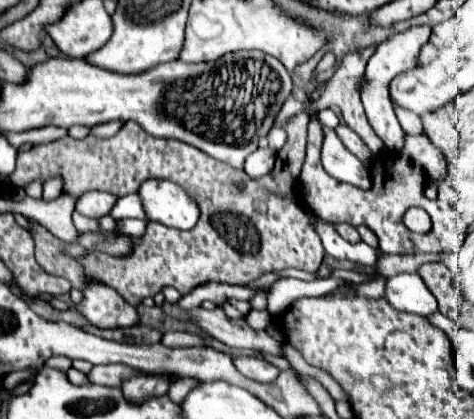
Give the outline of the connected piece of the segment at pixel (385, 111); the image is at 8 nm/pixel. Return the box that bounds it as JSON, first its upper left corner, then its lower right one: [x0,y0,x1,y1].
[363,26,431,156]

